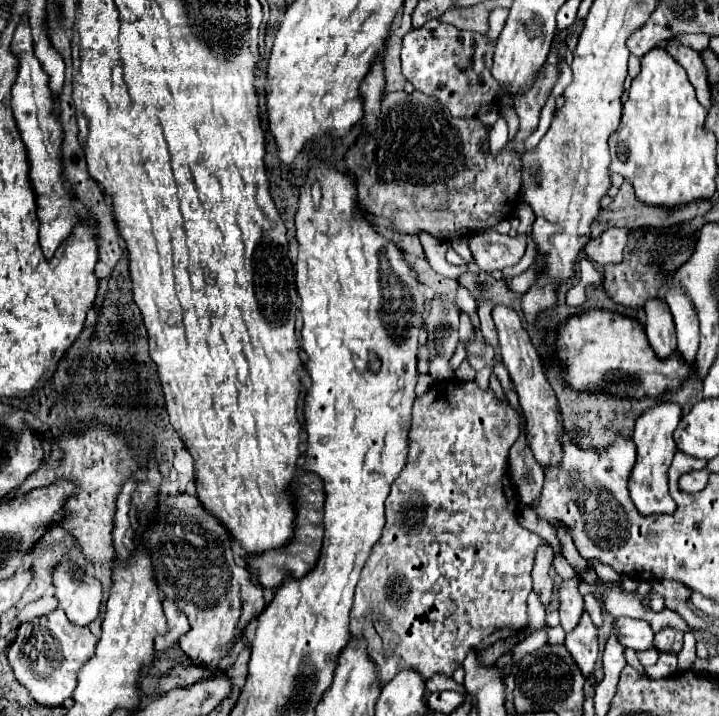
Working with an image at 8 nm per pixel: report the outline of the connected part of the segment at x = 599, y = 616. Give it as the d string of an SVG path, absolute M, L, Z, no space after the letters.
M583 596L585 598L585 612L591 616L593 624L597 628L603 626L603 606L601 606L601 600L597 596Z

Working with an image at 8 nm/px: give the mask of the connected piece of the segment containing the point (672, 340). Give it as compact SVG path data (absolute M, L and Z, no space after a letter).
M651 298L645 304L647 310L647 322L645 332L647 338L657 352L657 356L667 358L677 350L677 338L675 338L675 324L673 314L665 302L665 298Z

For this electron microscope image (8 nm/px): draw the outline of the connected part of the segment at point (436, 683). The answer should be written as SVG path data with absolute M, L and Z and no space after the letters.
M435 674L431 680L427 680L427 690L429 692L443 692L443 690L455 690L455 692L461 692L466 694L467 691L461 684L457 684L453 678L449 676L443 676L443 674Z

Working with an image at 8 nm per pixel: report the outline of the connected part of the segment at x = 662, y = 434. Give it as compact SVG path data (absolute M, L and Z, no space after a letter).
M663 402L663 404L655 404L653 408L645 410L635 422L633 442L637 446L637 462L635 462L631 480L629 480L629 492L631 492L631 500L635 502L637 510L645 516L647 514L673 514L677 510L675 500L669 496L667 472L677 452L673 432L679 426L681 416L683 416L683 408L679 404Z

